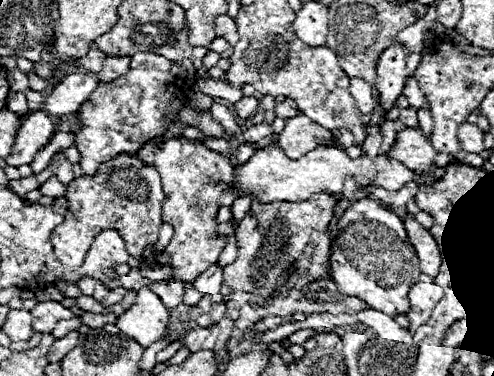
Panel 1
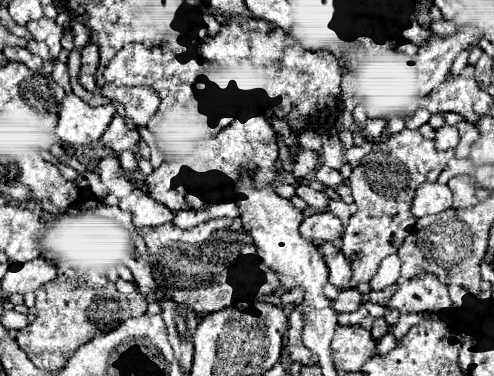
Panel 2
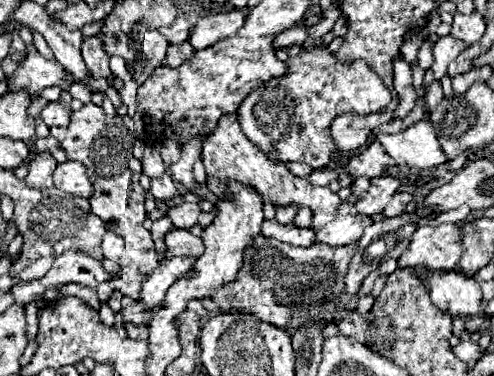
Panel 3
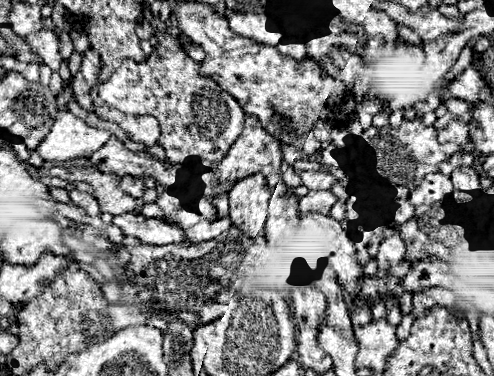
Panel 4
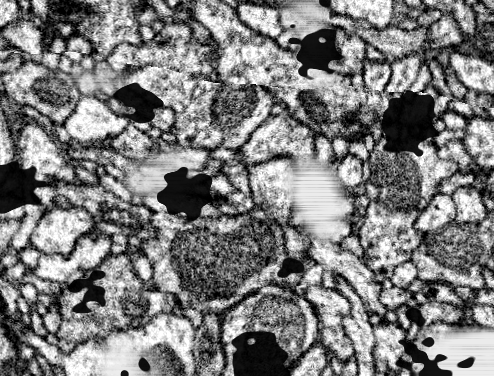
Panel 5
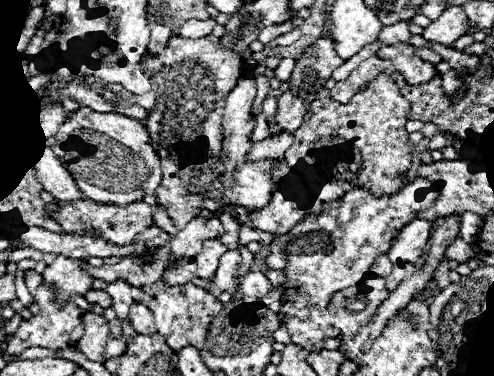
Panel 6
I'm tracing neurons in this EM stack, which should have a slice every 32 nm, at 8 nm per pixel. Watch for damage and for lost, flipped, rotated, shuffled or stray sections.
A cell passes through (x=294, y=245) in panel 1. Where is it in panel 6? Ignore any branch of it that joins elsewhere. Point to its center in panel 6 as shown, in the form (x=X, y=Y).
(x=179, y=100)

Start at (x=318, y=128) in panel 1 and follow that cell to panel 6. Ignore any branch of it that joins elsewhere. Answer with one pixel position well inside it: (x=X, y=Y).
(x=207, y=261)

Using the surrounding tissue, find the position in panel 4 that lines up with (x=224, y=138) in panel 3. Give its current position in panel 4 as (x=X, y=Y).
(x=256, y=138)

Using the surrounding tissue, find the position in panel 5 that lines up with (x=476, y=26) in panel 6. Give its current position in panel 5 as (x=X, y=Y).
(x=16, y=10)

